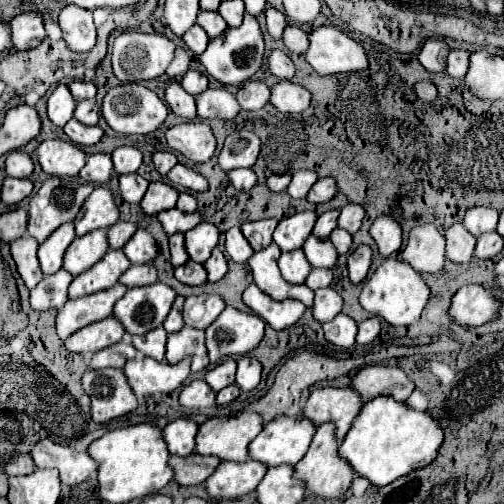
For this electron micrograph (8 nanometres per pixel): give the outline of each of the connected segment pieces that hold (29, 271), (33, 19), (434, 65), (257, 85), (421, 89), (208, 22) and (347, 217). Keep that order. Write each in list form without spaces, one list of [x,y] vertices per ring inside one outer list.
[[[23,236],[23,238],[17,238],[11,242],[11,256],[29,290],[35,288],[39,284],[39,280],[43,278],[39,260],[37,260],[37,248],[39,248],[39,242],[33,240],[31,236]]]
[[[23,12],[15,16],[9,24],[13,32],[15,50],[31,50],[47,38],[45,22],[39,12]]]
[[[429,38],[423,44],[421,52],[419,52],[419,62],[429,72],[443,72],[445,70],[445,60],[447,60],[449,52],[451,52],[451,48],[443,40]]]
[[[247,80],[237,92],[237,100],[243,110],[261,110],[269,102],[269,96],[269,86],[259,80]]]
[[[417,82],[415,92],[423,102],[433,102],[437,98],[437,86],[433,82]]]
[[[207,10],[199,12],[199,16],[197,16],[197,24],[203,26],[203,30],[209,34],[209,38],[219,36],[219,34],[225,32],[225,28],[227,28],[227,24],[225,24],[225,20],[221,18],[219,12],[207,12]]]
[[[347,204],[347,206],[343,206],[343,210],[341,210],[339,226],[341,226],[343,230],[347,230],[349,234],[355,234],[355,232],[361,228],[363,216],[365,216],[365,210],[361,208],[361,204]]]

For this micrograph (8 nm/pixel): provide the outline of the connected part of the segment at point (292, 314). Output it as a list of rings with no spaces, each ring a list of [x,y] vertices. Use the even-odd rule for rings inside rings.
[[[255,284],[243,292],[243,302],[275,330],[289,328],[305,312],[305,304],[299,300],[269,300],[269,296],[265,296],[265,292],[261,292]]]

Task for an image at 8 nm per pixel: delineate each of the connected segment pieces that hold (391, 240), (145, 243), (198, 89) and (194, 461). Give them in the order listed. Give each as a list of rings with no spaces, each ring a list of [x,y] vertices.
[[[379,216],[379,220],[371,224],[369,234],[375,240],[379,254],[385,258],[401,246],[401,226],[393,220],[393,216]]]
[[[139,228],[133,238],[123,246],[123,252],[131,260],[131,264],[151,262],[153,256],[157,256],[157,240],[145,228]]]
[[[189,70],[189,72],[183,76],[181,86],[183,86],[189,94],[197,96],[197,94],[201,94],[203,90],[209,88],[209,78],[207,78],[205,74],[197,72],[197,70]]]
[[[197,452],[189,456],[171,456],[171,468],[175,470],[175,480],[183,486],[203,484],[221,464],[215,456],[197,456]]]

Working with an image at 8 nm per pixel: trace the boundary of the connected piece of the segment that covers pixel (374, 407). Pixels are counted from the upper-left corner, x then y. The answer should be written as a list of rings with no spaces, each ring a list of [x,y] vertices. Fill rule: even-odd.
[[[377,396],[367,402],[347,432],[339,452],[347,458],[359,476],[369,478],[375,486],[387,486],[393,480],[425,468],[439,454],[443,444],[443,430],[433,416],[409,408],[391,396]]]

